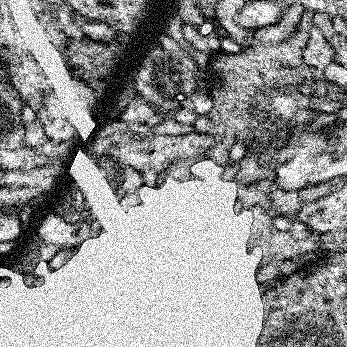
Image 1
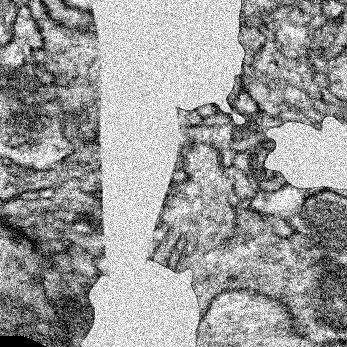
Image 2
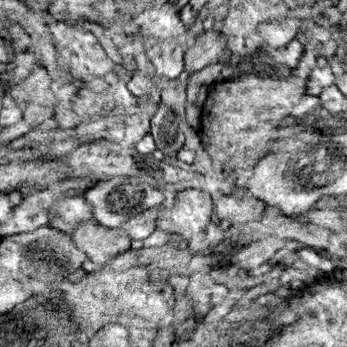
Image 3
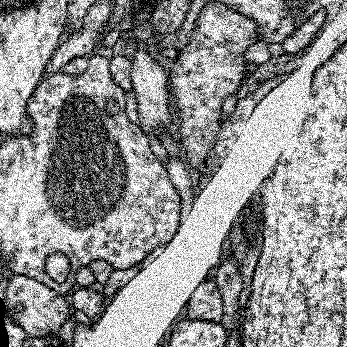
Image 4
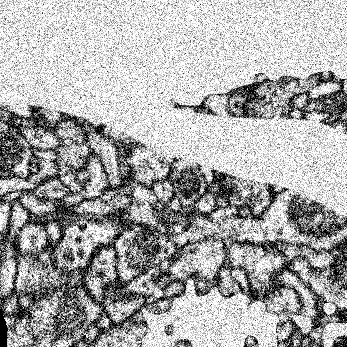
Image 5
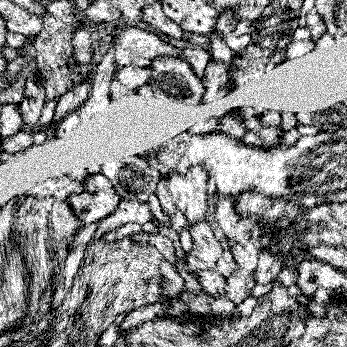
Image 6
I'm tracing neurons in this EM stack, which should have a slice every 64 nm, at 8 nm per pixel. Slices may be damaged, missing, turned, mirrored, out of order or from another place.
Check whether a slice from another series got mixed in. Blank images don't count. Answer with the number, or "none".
4

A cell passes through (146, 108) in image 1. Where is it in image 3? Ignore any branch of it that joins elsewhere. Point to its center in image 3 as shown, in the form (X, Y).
(147, 146)

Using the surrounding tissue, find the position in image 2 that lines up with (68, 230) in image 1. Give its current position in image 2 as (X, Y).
(274, 197)

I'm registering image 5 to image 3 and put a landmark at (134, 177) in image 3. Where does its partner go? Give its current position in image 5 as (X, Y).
(151, 230)

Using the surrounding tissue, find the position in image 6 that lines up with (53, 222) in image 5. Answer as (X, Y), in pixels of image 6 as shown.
(40, 132)

